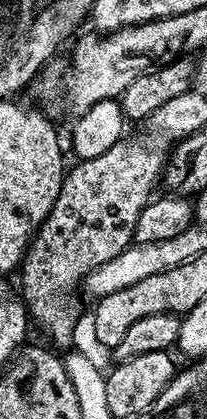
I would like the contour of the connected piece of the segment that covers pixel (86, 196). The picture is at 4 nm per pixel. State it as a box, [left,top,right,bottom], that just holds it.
[21,139,168,344]

